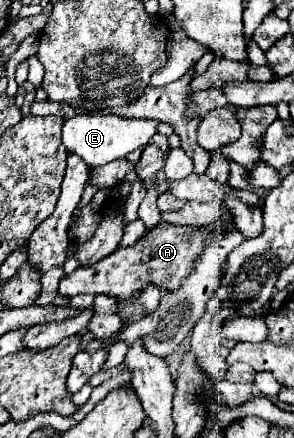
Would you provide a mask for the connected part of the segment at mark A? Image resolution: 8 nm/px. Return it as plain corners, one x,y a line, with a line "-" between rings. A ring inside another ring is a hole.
159,223
159,227
149,231
133,247
117,249
103,261
89,267
77,267
71,275
61,277
59,295
75,297
83,293
93,293
93,295
107,293
113,297
131,297
137,295
147,283
153,283
165,291
179,289
181,279
189,275
195,257
203,251
203,235
205,235
203,229

